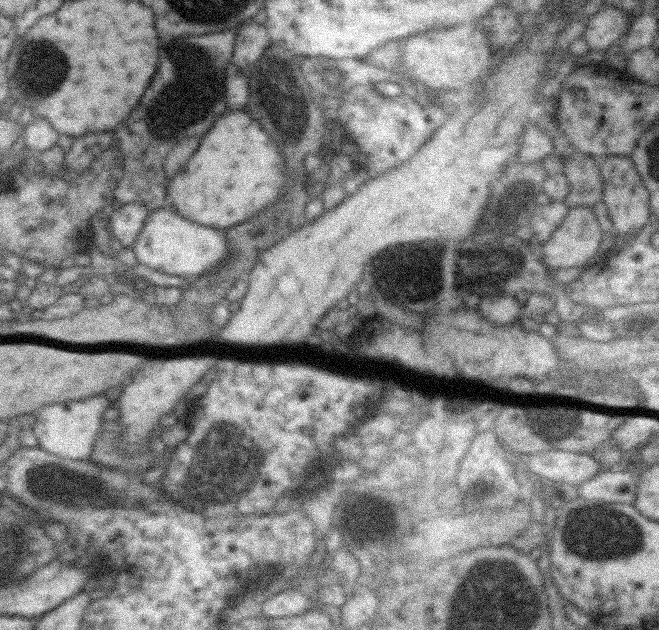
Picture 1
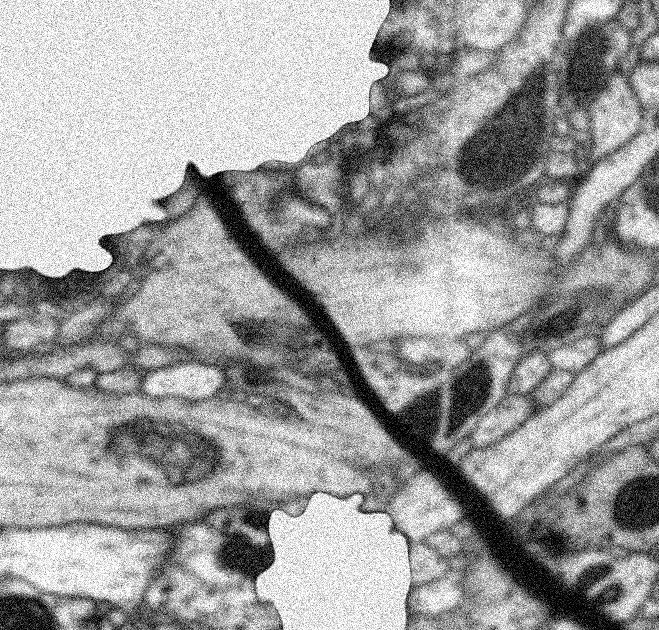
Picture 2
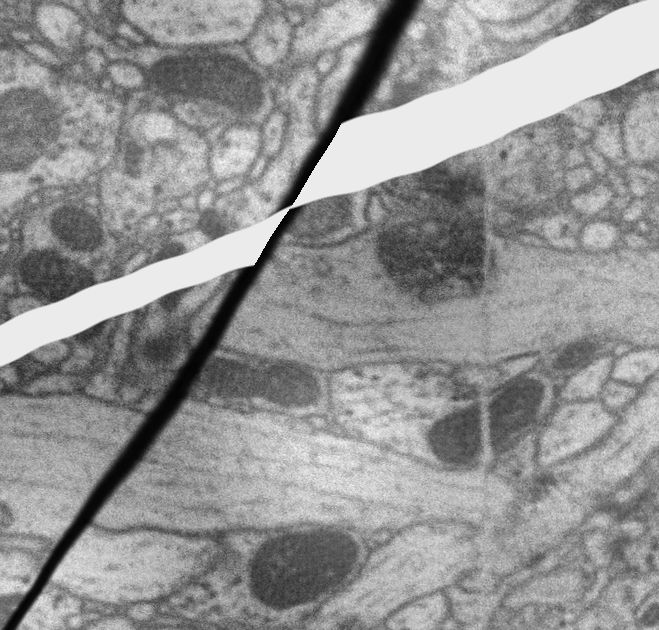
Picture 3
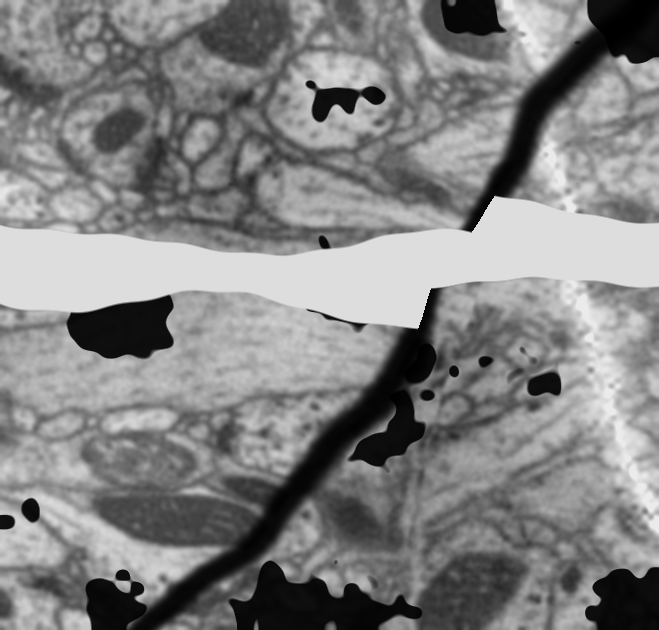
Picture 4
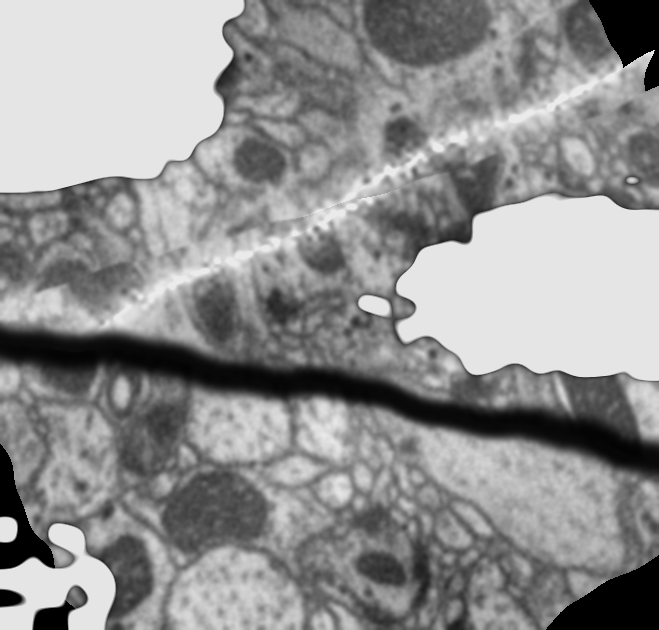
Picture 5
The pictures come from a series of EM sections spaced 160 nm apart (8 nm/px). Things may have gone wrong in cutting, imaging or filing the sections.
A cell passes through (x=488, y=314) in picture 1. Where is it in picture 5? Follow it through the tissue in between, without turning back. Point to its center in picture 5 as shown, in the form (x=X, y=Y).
(x=121, y=210)

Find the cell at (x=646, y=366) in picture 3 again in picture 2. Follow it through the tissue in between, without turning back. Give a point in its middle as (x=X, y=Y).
(x=577, y=356)

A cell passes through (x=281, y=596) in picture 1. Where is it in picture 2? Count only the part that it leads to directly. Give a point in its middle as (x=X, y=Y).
(x=444, y=595)

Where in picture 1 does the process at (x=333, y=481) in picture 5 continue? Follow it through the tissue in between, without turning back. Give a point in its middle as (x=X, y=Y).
(x=127, y=223)

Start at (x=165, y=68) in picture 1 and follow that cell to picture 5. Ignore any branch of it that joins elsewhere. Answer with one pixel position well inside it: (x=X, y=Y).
(x=208, y=505)

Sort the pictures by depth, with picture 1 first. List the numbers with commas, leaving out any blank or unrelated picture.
1, 5, 4, 2, 3

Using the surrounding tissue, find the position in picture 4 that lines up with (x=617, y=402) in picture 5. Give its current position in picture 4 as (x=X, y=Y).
(x=131, y=525)

